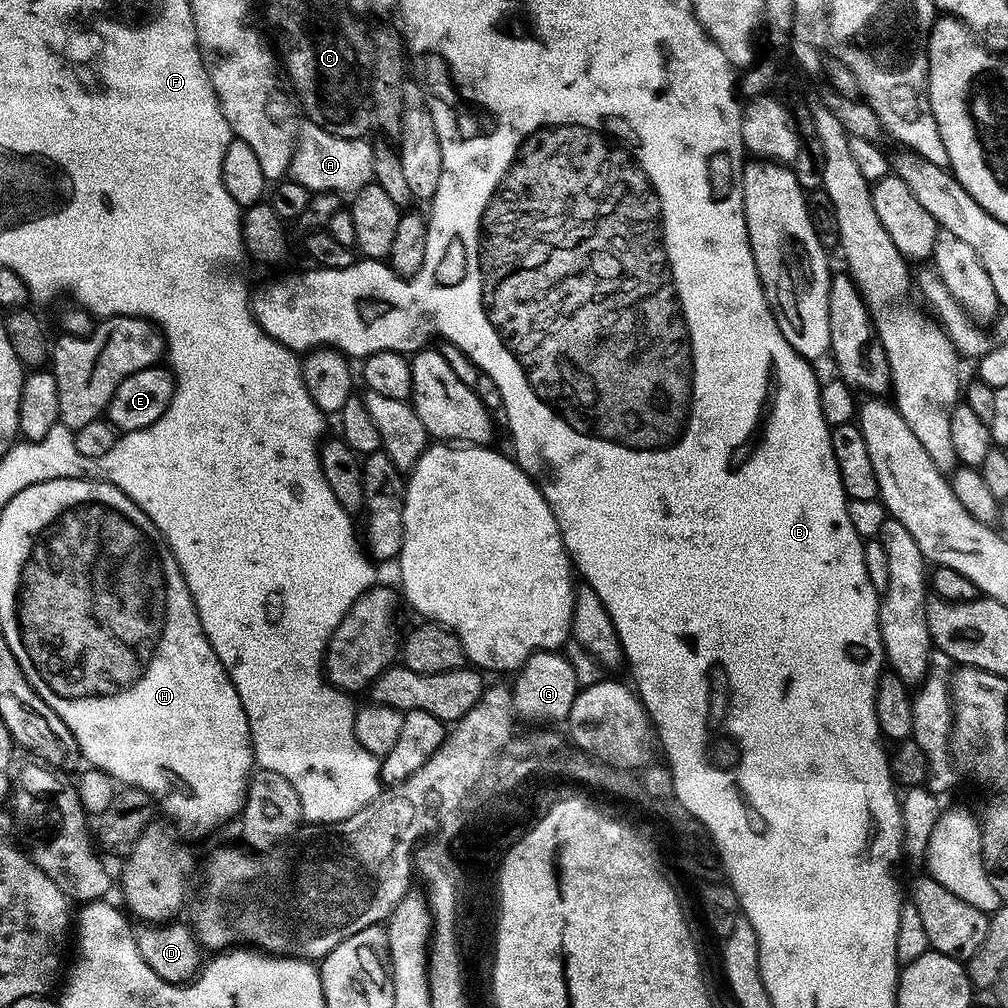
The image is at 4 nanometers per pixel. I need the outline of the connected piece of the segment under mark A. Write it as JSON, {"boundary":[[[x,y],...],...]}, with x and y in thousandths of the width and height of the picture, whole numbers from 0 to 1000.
{"boundary":[[[309,121],[298,124],[294,135],[294,152],[290,158],[288,178],[296,185],[304,185],[311,192],[332,190],[338,196],[352,195],[365,183],[372,180],[371,147],[364,138],[344,139],[329,135],[319,125]]]}

